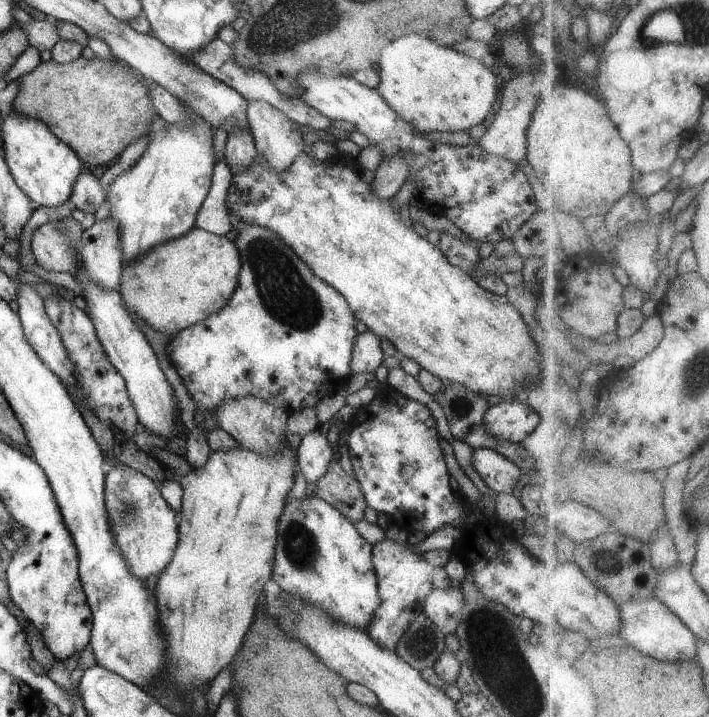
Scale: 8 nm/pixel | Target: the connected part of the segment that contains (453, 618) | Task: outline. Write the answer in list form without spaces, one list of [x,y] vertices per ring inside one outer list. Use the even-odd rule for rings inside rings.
[[[432,588],[426,594],[422,614],[426,616],[444,635],[455,634],[460,623],[464,595],[458,588]]]

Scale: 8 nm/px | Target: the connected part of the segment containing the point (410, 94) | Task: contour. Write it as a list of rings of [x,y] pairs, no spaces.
[[[418,34],[384,46],[378,76],[378,94],[402,120],[420,132],[468,131],[486,124],[496,109],[498,82],[490,67]]]

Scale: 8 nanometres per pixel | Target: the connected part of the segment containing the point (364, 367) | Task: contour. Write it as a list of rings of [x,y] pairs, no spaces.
[[[370,330],[357,334],[352,350],[350,368],[353,375],[360,372],[374,372],[384,361],[381,339]]]

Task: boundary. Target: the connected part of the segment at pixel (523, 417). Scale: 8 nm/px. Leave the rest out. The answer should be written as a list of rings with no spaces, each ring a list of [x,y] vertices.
[[[516,399],[503,400],[484,414],[486,432],[512,443],[522,443],[538,427],[539,422],[538,414]]]

